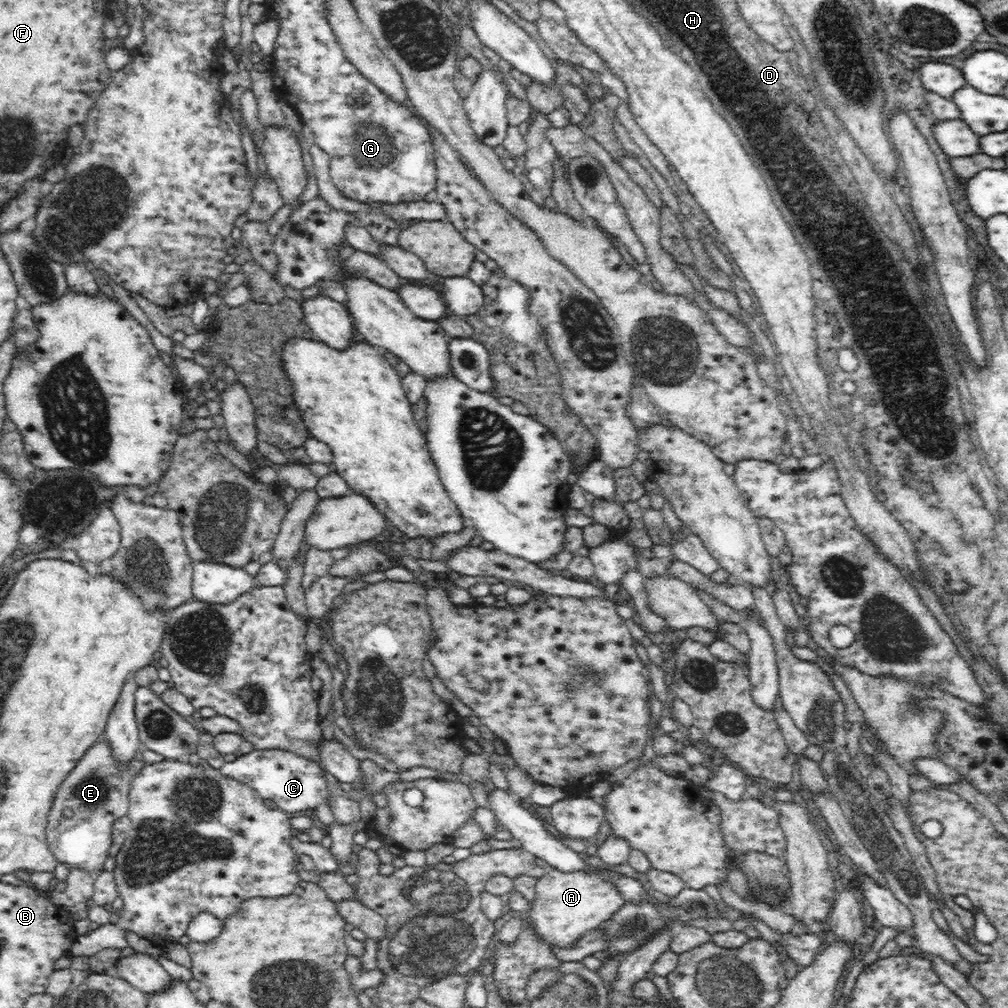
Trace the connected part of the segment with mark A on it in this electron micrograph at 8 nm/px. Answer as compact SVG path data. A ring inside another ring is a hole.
M548 869L544 876L537 879L532 893L535 898L527 904L526 929L532 929L534 935L552 950L573 947L586 933L610 920L624 904L620 892L602 875L584 871L565 873L560 869Z

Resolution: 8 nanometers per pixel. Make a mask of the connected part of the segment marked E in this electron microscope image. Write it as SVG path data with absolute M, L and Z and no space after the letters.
M104 738L84 753L60 784L55 800L52 800L51 812L48 812L48 846L58 862L68 868L84 869L95 876L105 870L104 862L110 856L112 823L127 815L128 791L144 765L134 759L130 764L116 764L112 748Z

